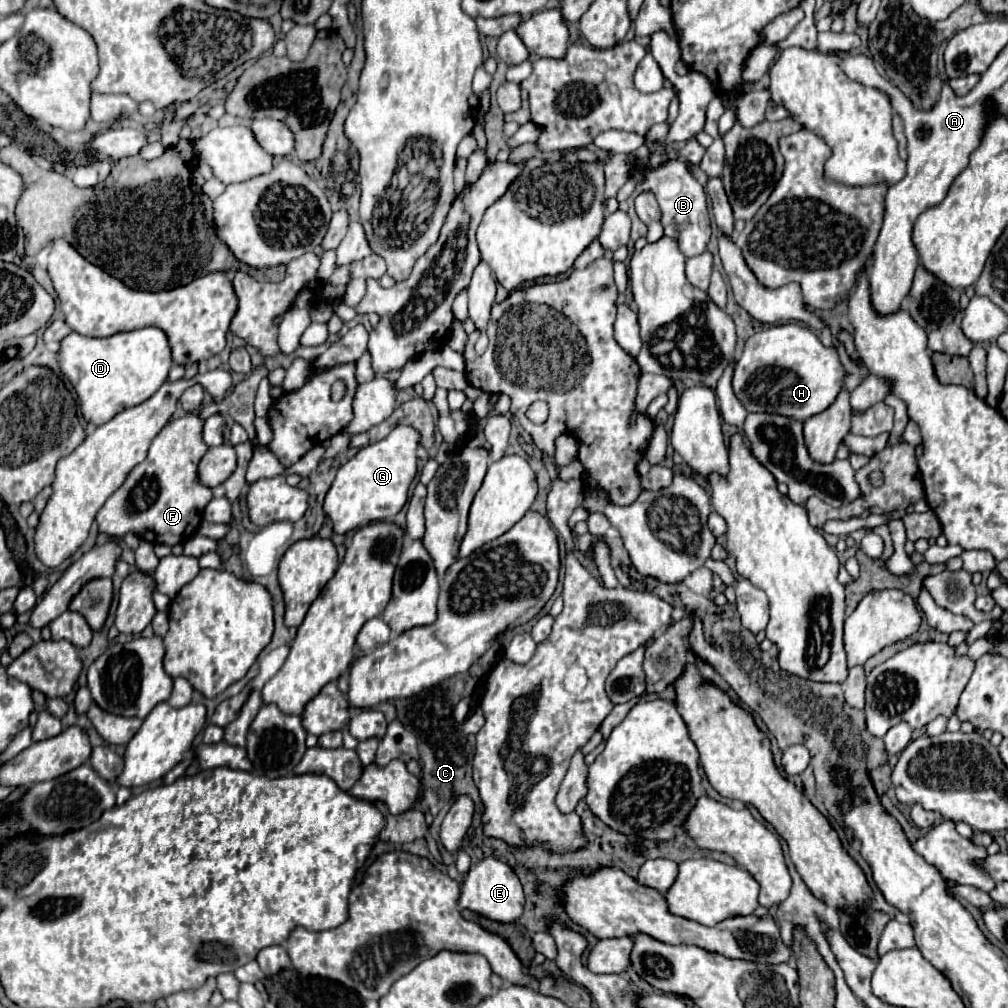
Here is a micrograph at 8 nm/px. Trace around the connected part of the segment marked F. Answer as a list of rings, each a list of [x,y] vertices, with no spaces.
[[[197,414],[171,420],[151,442],[145,462],[137,464],[129,478],[117,488],[97,514],[99,532],[113,540],[133,532],[151,544],[183,544],[195,532],[203,518],[203,510],[213,498],[213,490],[203,486],[197,476],[197,464],[207,452],[201,438],[203,420]]]

